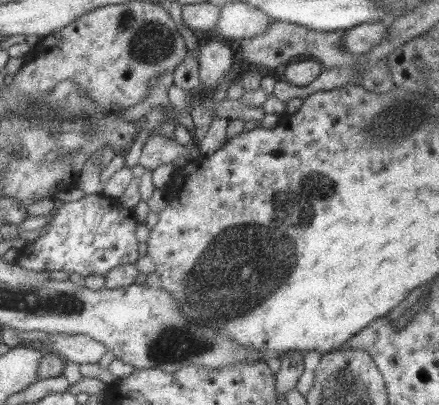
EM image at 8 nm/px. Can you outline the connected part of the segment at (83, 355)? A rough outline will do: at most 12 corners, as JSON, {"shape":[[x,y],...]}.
{"shape":[[53,334],[48,352],[68,362],[98,363],[107,346],[87,335]]}

